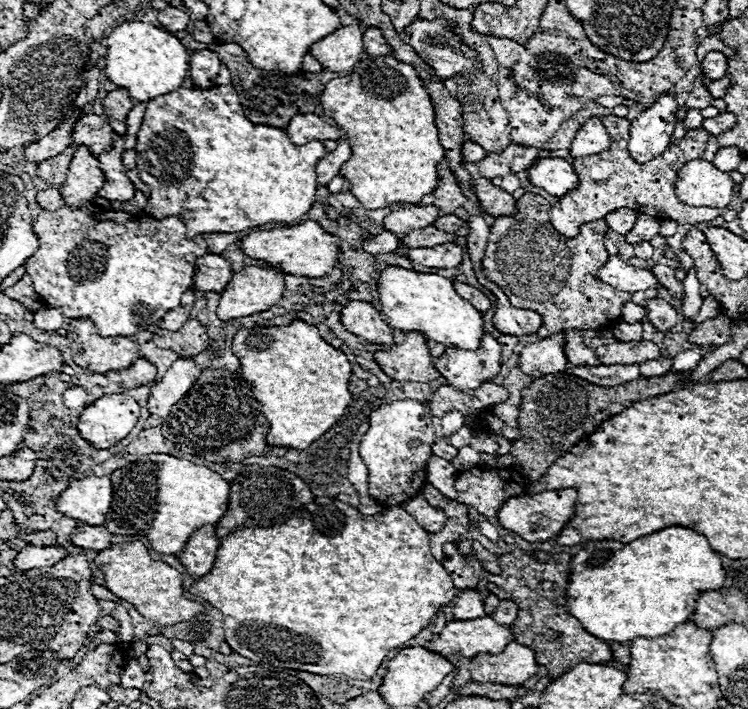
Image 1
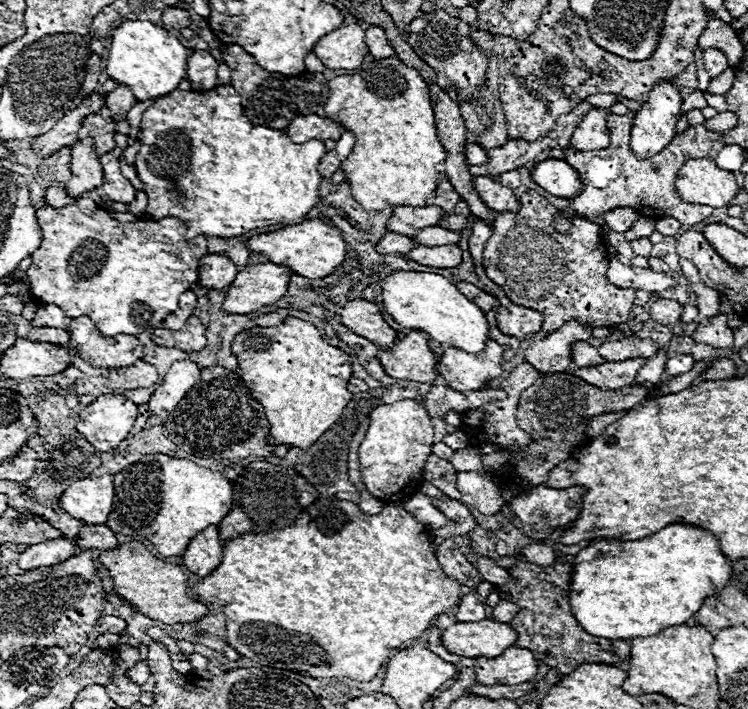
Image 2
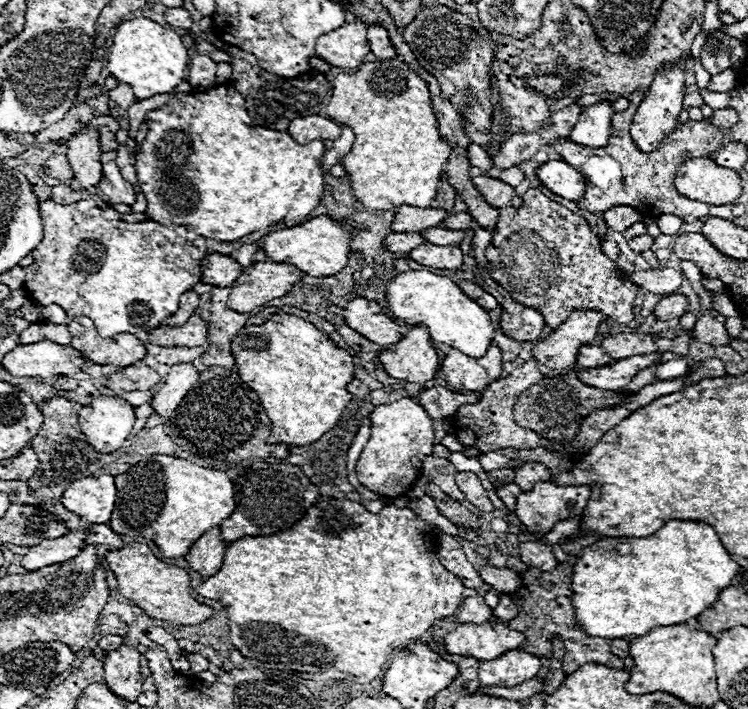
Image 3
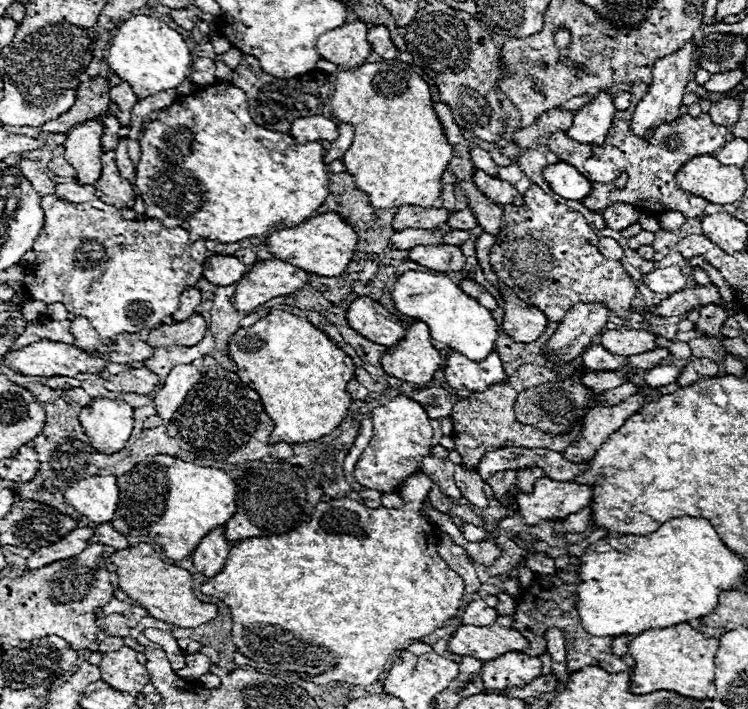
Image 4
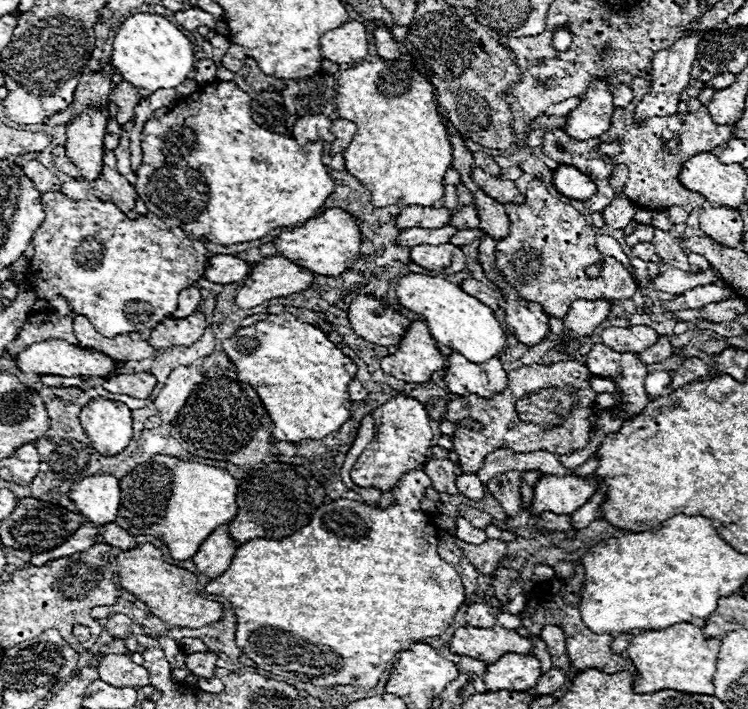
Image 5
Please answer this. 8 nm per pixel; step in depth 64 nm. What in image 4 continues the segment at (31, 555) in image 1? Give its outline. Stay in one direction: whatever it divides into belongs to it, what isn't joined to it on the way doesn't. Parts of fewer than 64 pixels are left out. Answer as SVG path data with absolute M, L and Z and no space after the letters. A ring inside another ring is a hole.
M88 526L86 528L74 528L74 532L70 532L62 540L50 542L50 544L34 550L32 556L26 558L26 566L30 570L34 570L34 568L48 566L52 562L58 562L58 560L72 558L72 556L80 554L88 546L92 534L94 534L94 528L88 528Z

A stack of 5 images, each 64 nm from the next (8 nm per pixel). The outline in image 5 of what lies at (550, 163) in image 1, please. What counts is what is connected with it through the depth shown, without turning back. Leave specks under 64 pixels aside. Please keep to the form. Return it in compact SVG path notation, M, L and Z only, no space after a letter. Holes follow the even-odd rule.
M560 164L552 172L552 184L562 196L574 200L588 200L596 192L596 184L586 174L578 172L578 168L568 164Z

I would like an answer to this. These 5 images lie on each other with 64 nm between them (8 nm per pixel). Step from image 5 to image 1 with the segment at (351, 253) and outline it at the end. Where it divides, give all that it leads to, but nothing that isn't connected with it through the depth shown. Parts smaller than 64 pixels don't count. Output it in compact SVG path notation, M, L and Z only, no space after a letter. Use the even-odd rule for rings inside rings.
M314 220L296 224L296 226L280 226L274 230L252 232L252 234L244 236L238 242L238 246L246 256L250 256L254 260L264 260L270 266L280 268L284 274L306 276L306 278L326 276L338 262L338 252L340 252L336 238L332 234L324 232L324 228Z

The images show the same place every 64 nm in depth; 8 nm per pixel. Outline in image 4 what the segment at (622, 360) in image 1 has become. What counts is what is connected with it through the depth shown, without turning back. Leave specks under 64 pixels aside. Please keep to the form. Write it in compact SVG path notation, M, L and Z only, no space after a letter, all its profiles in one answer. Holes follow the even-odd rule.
M604 330L600 344L618 356L634 356L654 350L654 338L648 330Z

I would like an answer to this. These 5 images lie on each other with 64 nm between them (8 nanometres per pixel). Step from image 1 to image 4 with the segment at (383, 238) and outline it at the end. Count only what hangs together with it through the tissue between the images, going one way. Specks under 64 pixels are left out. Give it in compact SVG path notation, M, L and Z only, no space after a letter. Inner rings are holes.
M408 228L402 232L394 232L390 236L390 248L394 250L410 250L418 244L440 244L442 240L442 230L418 230L418 228Z

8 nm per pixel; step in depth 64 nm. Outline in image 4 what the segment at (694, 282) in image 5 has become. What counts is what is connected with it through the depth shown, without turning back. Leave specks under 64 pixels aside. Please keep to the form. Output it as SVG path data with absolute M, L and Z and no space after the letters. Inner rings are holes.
M676 266L662 268L662 270L656 268L648 274L642 274L642 280L644 280L644 286L656 294L674 294L686 286L686 276Z

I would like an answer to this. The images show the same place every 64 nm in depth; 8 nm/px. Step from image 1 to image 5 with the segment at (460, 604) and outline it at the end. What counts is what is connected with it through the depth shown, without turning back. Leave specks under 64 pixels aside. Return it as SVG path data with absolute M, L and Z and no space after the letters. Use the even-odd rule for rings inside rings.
M472 602L466 612L466 624L478 628L492 628L496 624L498 614L500 614L498 608L490 608L484 602Z

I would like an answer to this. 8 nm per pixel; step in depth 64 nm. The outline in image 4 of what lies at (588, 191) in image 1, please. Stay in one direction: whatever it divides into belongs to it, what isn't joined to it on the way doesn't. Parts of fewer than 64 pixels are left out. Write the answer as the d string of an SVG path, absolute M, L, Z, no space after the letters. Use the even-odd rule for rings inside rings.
M636 82L630 88L630 94L632 94L630 108L628 110L618 110L614 114L612 128L608 132L608 138L606 138L606 144L604 146L578 144L574 140L570 140L564 132L554 132L548 138L548 148L562 162L572 164L574 168L578 168L578 172L582 172L584 176L588 176L588 180L592 182L592 192L588 194L588 198L582 200L582 204L588 210L592 210L592 212L606 210L608 206L612 206L616 202L626 202L626 204L632 204L634 208L648 210L648 212L654 212L654 214L664 214L664 212L676 210L676 212L682 212L686 220L688 218L702 216L708 202L706 200L700 200L698 196L690 196L688 192L680 192L680 188L676 186L674 176L682 168L682 164L686 160L690 160L694 156L702 156L702 154L712 154L714 150L718 150L726 142L730 142L732 140L730 128L714 124L708 114L702 114L700 118L684 116L684 118L674 120L674 124L662 124L662 128L656 130L654 138L650 142L646 142L646 140L642 140L642 138L638 138L638 136L634 136L630 132L632 114L634 114L636 106L642 100L642 96L644 96L646 90L648 90L648 86L642 84L642 82ZM588 160L590 162L600 162L600 164L594 164L594 166L598 166L598 168L602 166L598 172L604 172L604 176L600 176L600 174L594 176L592 166L588 168L588 164L586 164ZM622 172L628 174L628 182L626 182L624 188L616 188L614 186L614 180Z

